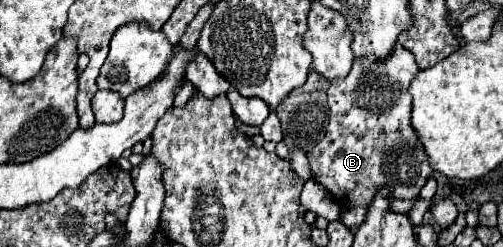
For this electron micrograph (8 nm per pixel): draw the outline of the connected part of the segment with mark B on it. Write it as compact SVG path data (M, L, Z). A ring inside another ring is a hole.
M399 46L391 52L391 56L383 62L373 62L373 58L363 56L353 62L351 72L343 80L331 82L327 96L329 96L329 126L325 132L325 138L307 152L313 178L325 186L339 206L353 208L353 206L367 206L375 194L377 188L389 184L391 186L391 198L417 198L419 190L431 176L431 166L427 160L427 154L411 128L411 96L407 92L411 78L419 72L419 66L413 58L413 54Z

